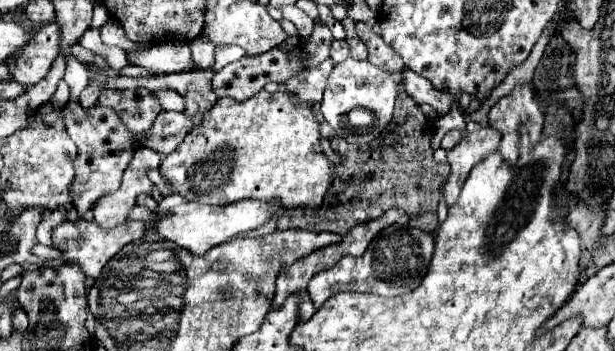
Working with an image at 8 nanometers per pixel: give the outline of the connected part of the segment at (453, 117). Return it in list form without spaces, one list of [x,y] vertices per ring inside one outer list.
[[[453,106],[453,110],[449,112],[449,114],[445,114],[445,116],[441,116],[437,122],[435,122],[435,131],[433,132],[431,139],[432,148],[438,149],[441,145],[441,141],[443,136],[449,132],[449,130],[465,130],[465,118],[463,118],[463,114],[459,114],[459,110],[457,110],[457,106]]]

